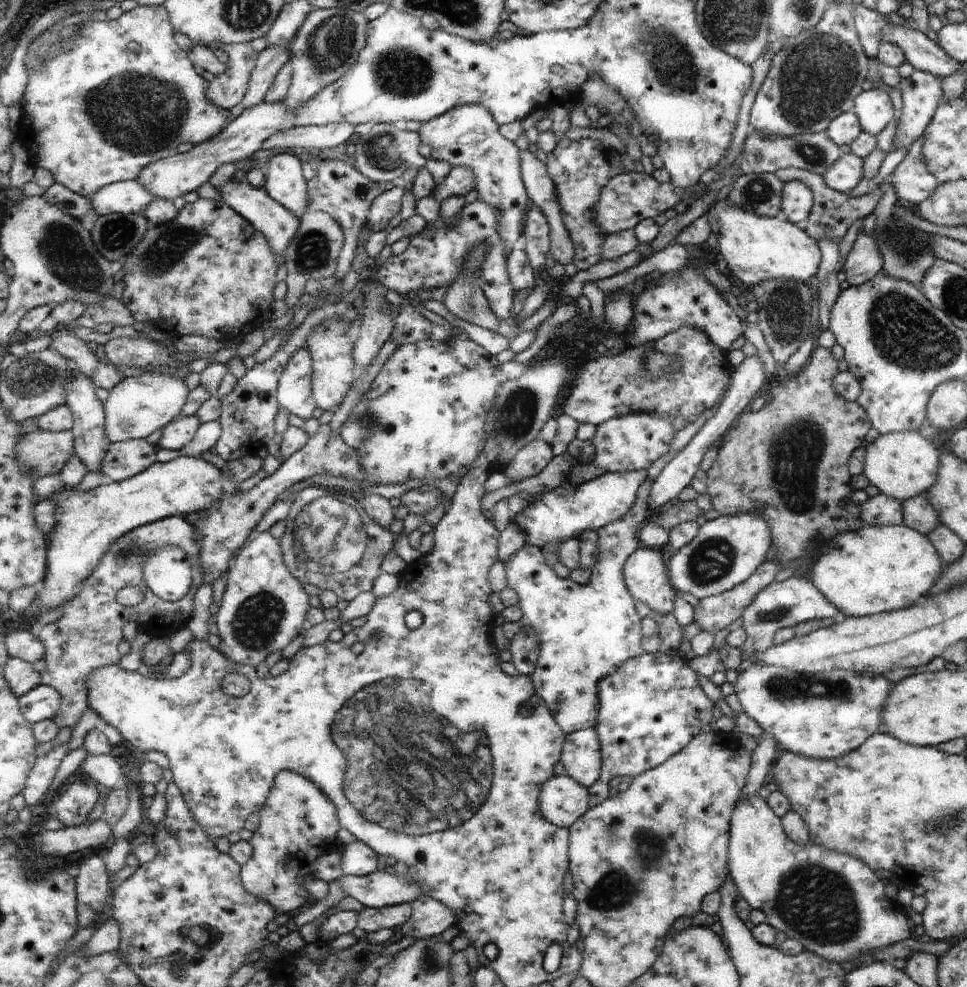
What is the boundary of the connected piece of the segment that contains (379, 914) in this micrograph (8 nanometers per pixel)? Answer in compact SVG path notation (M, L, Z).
M402 903L383 908L367 908L359 912L359 928L365 933L377 930L401 928L411 919L412 908L409 903Z

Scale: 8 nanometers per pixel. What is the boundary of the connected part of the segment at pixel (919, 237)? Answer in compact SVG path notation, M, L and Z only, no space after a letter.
M896 219L889 221L885 227L873 226L870 237L873 239L873 244L875 244L879 256L881 256L881 272L889 278L903 280L903 282L918 288L919 282L925 276L925 272L933 264L942 262L937 256L933 256L933 252L931 252L931 242L929 240L933 236L935 234L927 234Z

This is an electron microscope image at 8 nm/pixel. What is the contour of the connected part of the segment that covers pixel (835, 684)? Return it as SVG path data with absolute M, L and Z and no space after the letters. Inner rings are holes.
M753 662L747 670L737 673L734 694L741 705L739 712L749 716L762 732L775 740L778 753L791 752L809 760L833 760L857 750L867 738L881 733L881 708L885 708L889 686L885 678L875 674L834 669L807 675Z

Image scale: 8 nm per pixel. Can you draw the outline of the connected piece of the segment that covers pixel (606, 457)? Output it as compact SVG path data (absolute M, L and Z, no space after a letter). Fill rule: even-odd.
M631 412L615 417L597 427L596 435L590 440L597 450L592 464L605 469L606 473L647 470L655 460L671 450L670 440L675 440L675 434L677 430L673 428L673 418L669 416Z

